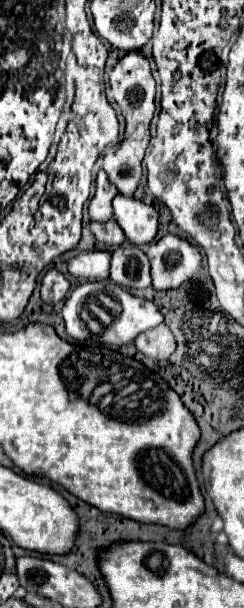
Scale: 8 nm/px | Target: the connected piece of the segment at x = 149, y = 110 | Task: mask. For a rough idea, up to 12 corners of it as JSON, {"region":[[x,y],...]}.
{"region":[[127,52],[111,70],[125,136],[103,170],[133,196],[155,114],[149,60]]}

